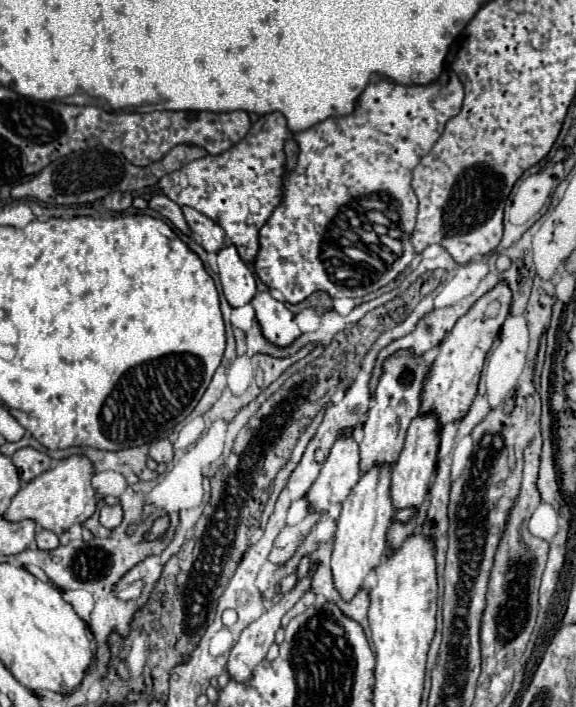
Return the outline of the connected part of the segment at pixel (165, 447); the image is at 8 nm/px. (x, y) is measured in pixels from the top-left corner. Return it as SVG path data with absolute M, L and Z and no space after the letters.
M167 438L153 442L151 448L149 448L149 456L151 456L155 462L159 462L159 464L161 464L161 462L169 464L169 462L173 460L173 444L171 444Z

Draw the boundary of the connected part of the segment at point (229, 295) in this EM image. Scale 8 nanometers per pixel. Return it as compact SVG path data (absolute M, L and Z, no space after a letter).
M233 244L225 246L219 252L219 280L223 294L231 308L245 306L253 300L257 294L257 284L253 272L245 266L245 262L239 258Z

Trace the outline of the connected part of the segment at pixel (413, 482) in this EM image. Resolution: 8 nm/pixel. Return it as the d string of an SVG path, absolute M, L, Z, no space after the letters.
M417 416L413 418L409 430L407 430L407 440L405 448L397 460L397 464L391 470L391 502L395 510L401 508L421 508L431 480L435 476L435 466L437 466L437 452L439 452L439 428L437 428L437 418L435 416Z

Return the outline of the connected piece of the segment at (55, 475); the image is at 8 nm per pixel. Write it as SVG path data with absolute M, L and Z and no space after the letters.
M69 456L65 460L59 460L57 466L43 472L35 480L27 482L25 488L21 488L13 500L11 506L5 510L3 518L7 522L21 522L21 520L33 520L45 530L63 534L73 524L83 524L93 512L97 504L97 492L91 486L93 476L93 464L85 456Z

